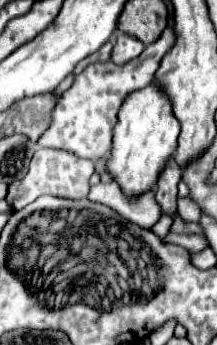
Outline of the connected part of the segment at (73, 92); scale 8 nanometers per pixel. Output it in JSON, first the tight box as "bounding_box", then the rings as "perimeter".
{"bounding_box":[38,26,174,162],"perimeter":[[[168,26],[156,42],[148,44],[144,52],[138,58],[130,60],[128,64],[116,66],[110,60],[88,64],[84,72],[74,78],[74,84],[62,94],[62,98],[52,108],[50,124],[44,130],[44,134],[38,138],[38,146],[66,150],[76,154],[78,158],[88,158],[92,162],[100,158],[108,158],[112,150],[112,130],[116,126],[116,114],[124,98],[130,92],[148,86],[156,68],[160,66],[160,58],[172,46],[172,40],[174,40],[174,32]]]}

